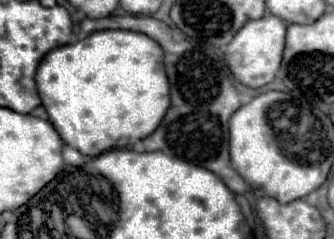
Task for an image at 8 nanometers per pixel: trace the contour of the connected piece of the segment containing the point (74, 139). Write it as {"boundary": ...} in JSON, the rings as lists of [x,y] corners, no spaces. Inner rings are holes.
{"boundary":[[[95,31],[89,37],[49,51],[37,69],[37,89],[49,121],[61,139],[83,155],[101,155],[103,151],[131,147],[135,141],[151,135],[169,109],[169,83],[163,67],[163,51],[151,37],[135,31]]]}

